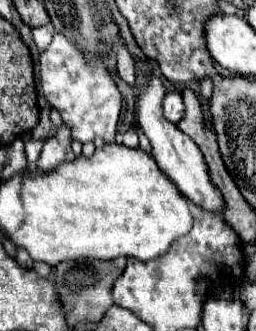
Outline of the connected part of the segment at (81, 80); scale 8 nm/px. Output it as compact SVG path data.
M55 34L53 42L39 58L39 74L47 102L61 114L73 140L83 144L93 142L95 138L103 138L109 144L115 142L121 114L121 92L109 76L101 56L85 56L73 42L63 38L63 34Z

